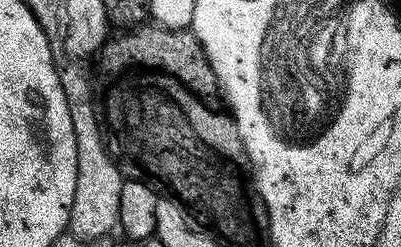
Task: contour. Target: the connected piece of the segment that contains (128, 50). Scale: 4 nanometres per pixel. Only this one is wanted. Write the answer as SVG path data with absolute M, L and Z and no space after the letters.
M145 24L137 29L128 31L129 34L119 34L108 37L104 46L97 55L100 68L115 74L128 68L129 62L141 64L146 62L149 66L163 66L166 73L178 79L187 88L191 89L197 97L204 102L204 106L216 112L222 111L223 98L218 78L214 68L210 66L209 59L198 41L197 35L191 30L167 29L157 24Z

